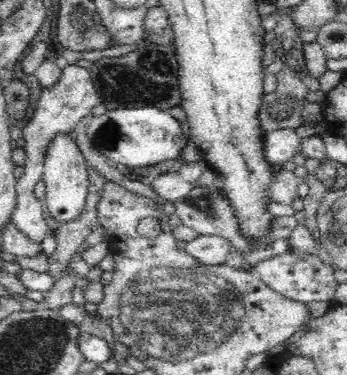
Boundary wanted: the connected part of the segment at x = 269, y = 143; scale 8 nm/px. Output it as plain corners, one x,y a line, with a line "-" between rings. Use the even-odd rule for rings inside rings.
286,128
267,132
263,138
264,155
275,168
281,167
302,151
301,137
296,128

